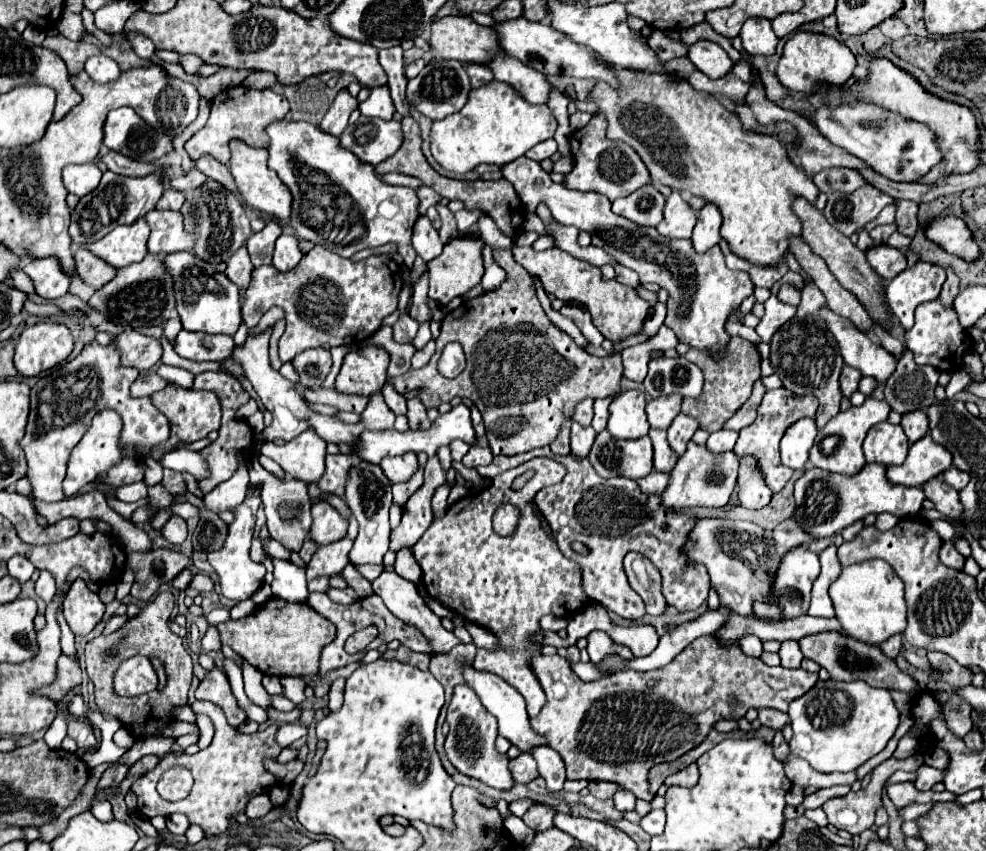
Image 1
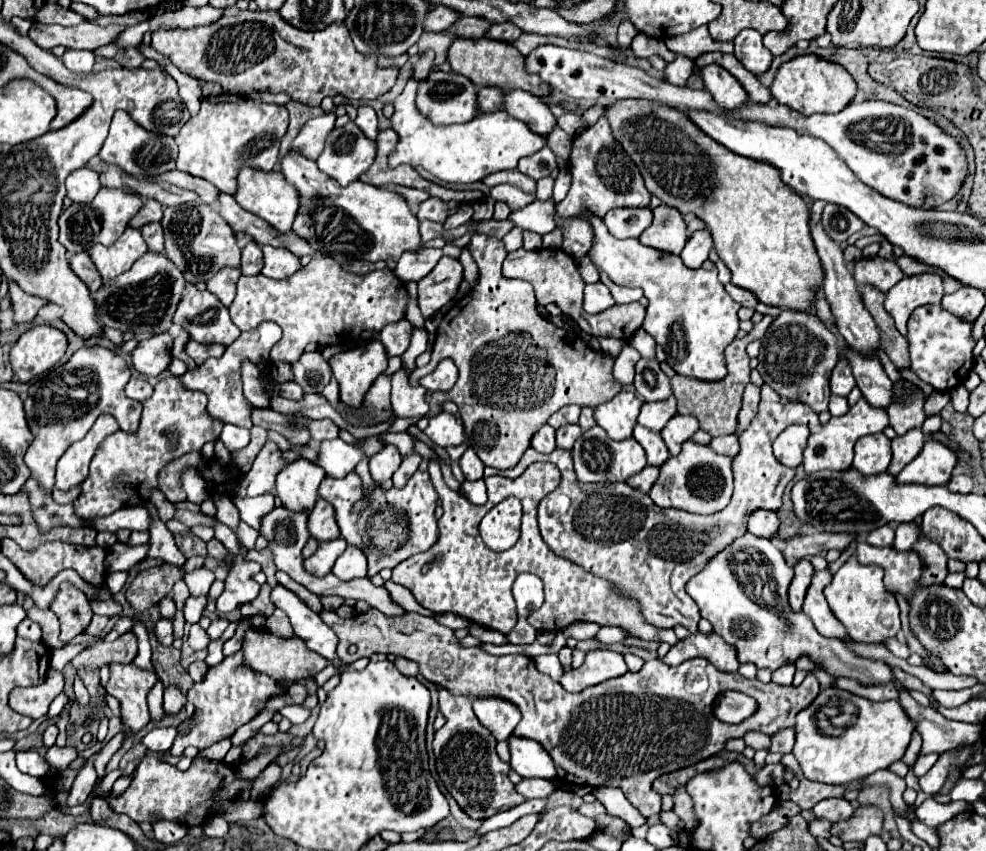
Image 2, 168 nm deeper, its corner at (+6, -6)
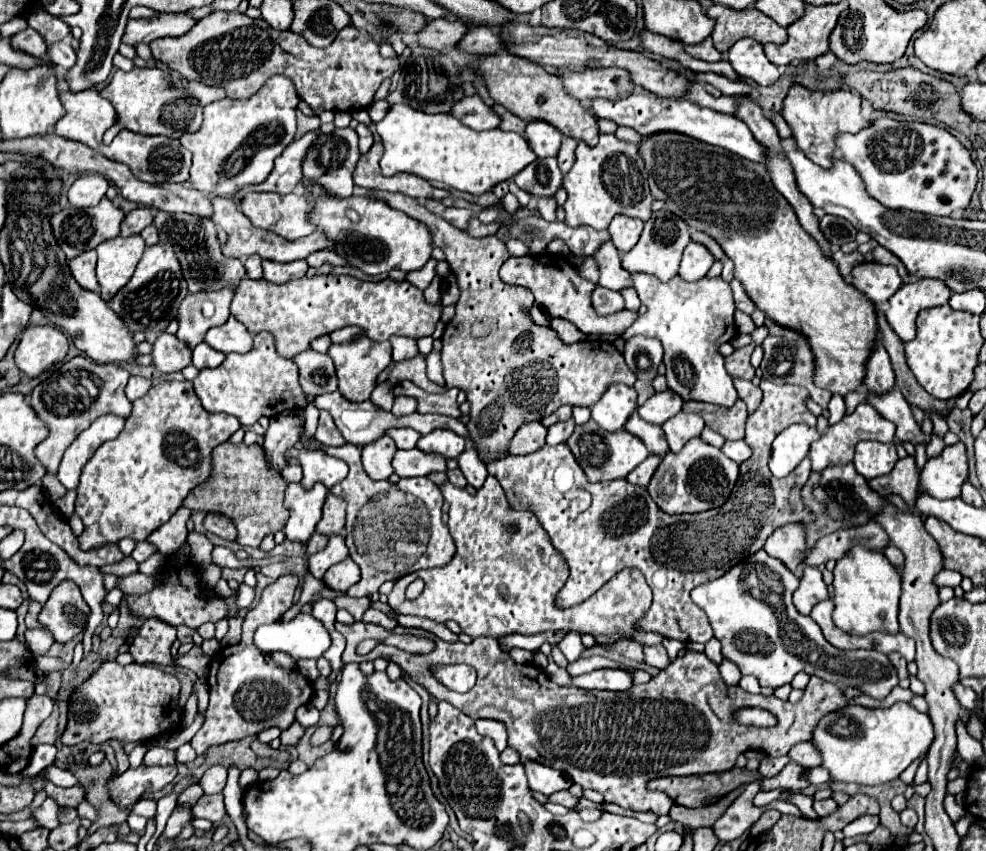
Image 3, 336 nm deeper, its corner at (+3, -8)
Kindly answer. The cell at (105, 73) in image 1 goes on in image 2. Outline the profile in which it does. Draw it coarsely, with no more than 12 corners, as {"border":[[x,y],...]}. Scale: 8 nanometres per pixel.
{"border":[[66,50],[62,56],[68,70],[92,74],[90,50]]}

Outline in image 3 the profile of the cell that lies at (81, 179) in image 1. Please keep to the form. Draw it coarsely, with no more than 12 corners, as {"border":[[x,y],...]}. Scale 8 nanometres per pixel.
{"border":[[81,174],[69,188],[75,208],[97,206],[109,188],[101,174]]}

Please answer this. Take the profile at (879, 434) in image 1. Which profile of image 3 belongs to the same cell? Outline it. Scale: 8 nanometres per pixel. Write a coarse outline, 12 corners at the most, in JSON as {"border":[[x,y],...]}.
{"border":[[859,442],[855,470],[867,480],[889,474],[895,444]]}

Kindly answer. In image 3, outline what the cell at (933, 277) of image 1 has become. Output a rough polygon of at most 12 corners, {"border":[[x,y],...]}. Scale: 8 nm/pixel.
{"border":[[941,280],[903,284],[885,318],[903,342],[915,338],[921,310],[949,302]]}

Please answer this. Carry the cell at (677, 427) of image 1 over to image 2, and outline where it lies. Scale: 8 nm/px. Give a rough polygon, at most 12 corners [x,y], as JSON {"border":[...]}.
{"border":[[676,416],[660,434],[670,454],[698,430],[694,416]]}

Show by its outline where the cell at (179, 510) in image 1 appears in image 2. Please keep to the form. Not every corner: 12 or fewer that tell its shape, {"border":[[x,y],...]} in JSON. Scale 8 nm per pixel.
{"border":[[126,506],[106,518],[94,518],[96,530],[120,528],[148,532],[146,506]]}

